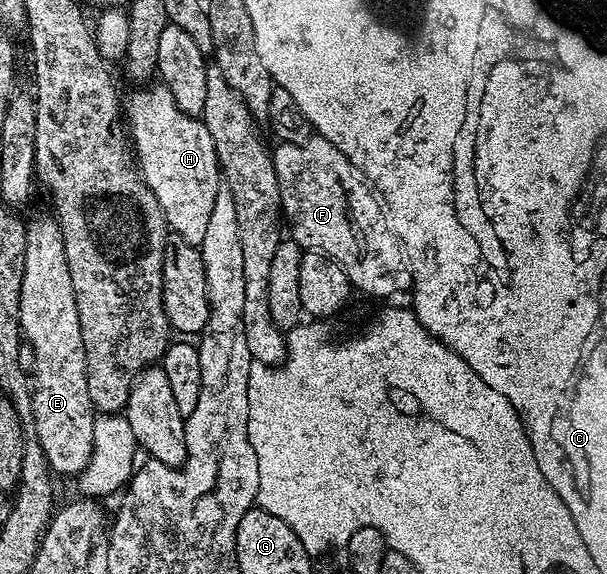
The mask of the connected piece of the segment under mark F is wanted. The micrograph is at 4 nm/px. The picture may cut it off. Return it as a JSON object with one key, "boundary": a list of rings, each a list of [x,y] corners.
{"boundary":[[[314,136],[303,140],[303,144],[287,144],[277,142],[272,147],[273,167],[279,180],[279,196],[281,209],[287,230],[291,233],[292,241],[301,245],[302,251],[314,250],[339,264],[343,272],[347,272],[349,283],[354,291],[362,290],[373,298],[389,298],[392,294],[401,294],[413,285],[413,277],[405,254],[401,251],[401,243],[391,229],[390,219],[383,209],[376,193],[368,182],[353,167],[351,160],[335,148],[328,140]]]}

